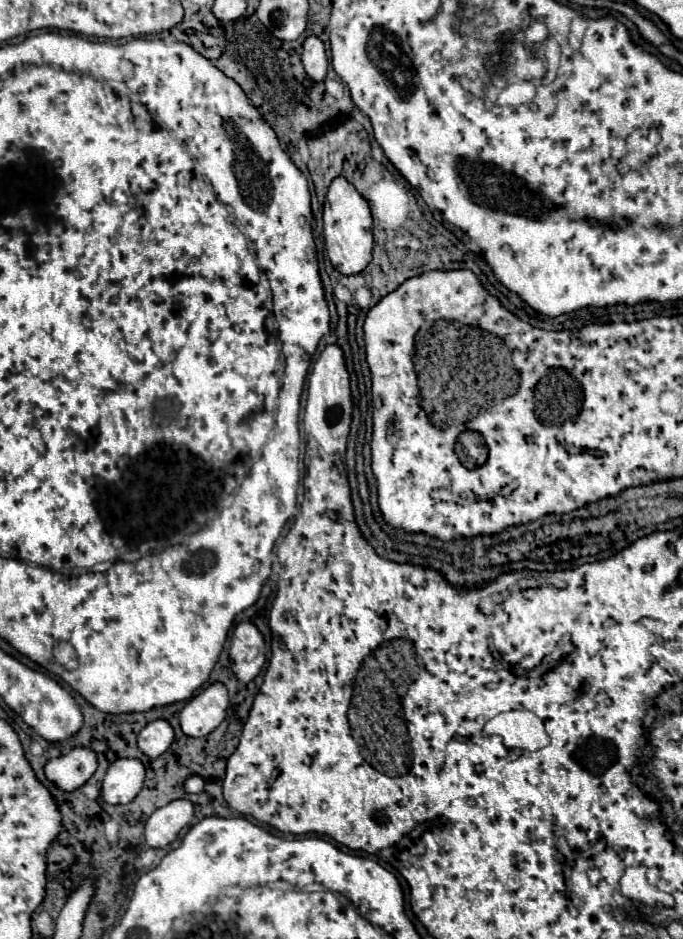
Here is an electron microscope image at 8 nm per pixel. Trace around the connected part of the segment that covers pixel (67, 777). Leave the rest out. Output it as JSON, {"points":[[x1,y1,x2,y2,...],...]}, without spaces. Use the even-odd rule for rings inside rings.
{"points":[[75,747,67,755,51,759,45,765,45,777,61,791,75,791,89,781,97,769,97,757,91,749]]}

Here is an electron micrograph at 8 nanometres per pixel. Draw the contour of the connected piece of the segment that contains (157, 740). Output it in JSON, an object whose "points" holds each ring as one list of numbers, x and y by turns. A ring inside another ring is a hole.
{"points":[[165,719,147,723,137,735,137,745,147,757,163,755,171,743,173,743,173,729]]}

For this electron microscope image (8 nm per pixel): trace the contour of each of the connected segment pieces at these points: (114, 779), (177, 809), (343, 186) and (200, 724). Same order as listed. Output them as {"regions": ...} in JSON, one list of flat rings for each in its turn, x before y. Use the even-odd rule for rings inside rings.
{"regions":[[[117,759,103,779,101,797,111,805,127,805,137,797,143,781,145,767,139,759]],[[180,798,157,809,145,823,145,841,151,847,167,847,173,843,183,827,190,825,194,805,189,799]],[[345,177,333,179,327,191,327,203,329,203,329,213,323,213,323,235,325,235,325,249,329,261,341,275,361,273,371,261,371,249,373,249,371,209]],[[213,683,205,687,179,713,179,723,183,733,189,737,209,735,225,719,227,707,229,707,229,697,225,685]]]}

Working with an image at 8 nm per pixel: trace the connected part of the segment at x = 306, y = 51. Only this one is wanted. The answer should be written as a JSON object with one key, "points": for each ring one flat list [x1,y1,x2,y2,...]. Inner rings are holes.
{"points":[[307,37,303,43,303,55,301,55,303,67,307,71,307,75,313,81,323,81,327,75,327,67,329,67,329,59,323,47,323,41,317,37]]}

